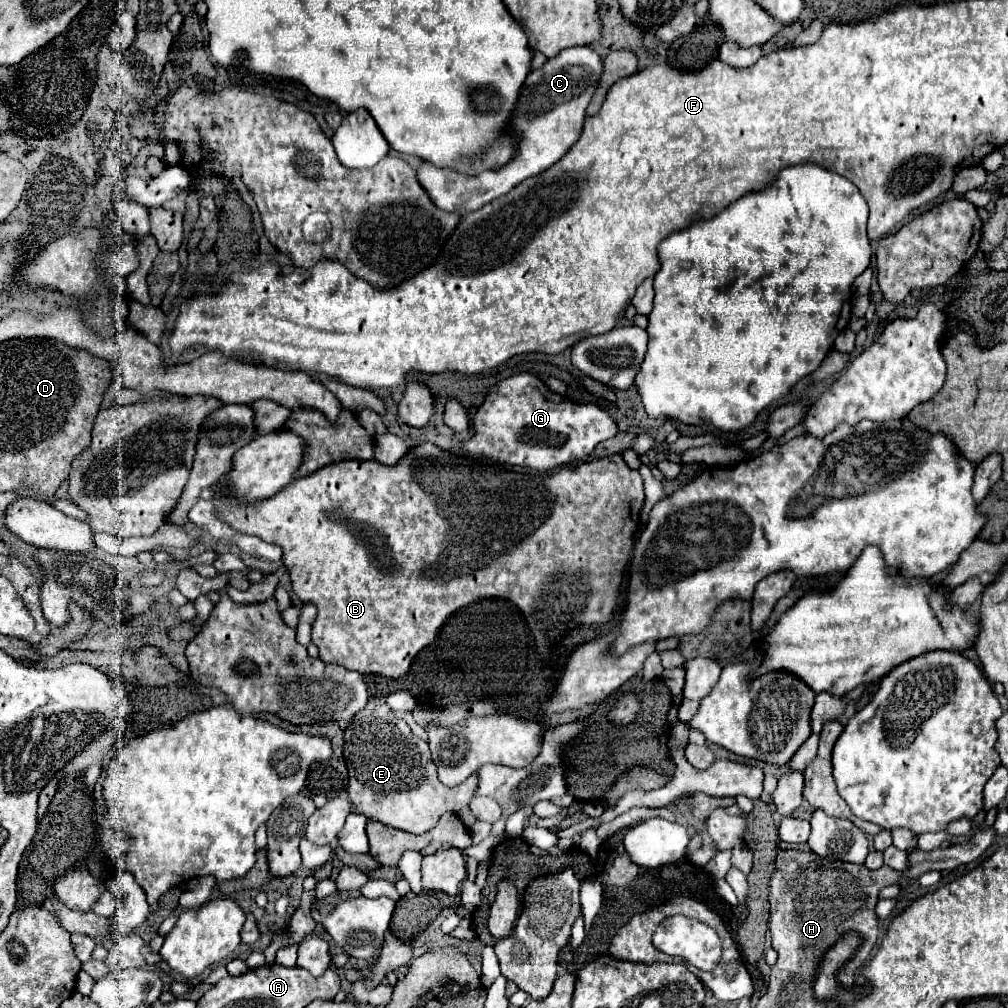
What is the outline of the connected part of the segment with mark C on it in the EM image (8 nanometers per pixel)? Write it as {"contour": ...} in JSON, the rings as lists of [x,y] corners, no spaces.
{"contour":[[[584,45],[560,51],[540,69],[530,71],[520,89],[518,103],[506,127],[506,135],[510,139],[514,139],[516,135],[516,151],[506,165],[476,175],[464,175],[454,167],[438,169],[428,161],[422,161],[416,171],[418,183],[424,187],[424,191],[438,209],[452,213],[472,213],[486,203],[506,195],[524,179],[544,173],[576,143],[586,117],[586,107],[598,87],[600,73],[602,61],[594,53],[594,49]]]}

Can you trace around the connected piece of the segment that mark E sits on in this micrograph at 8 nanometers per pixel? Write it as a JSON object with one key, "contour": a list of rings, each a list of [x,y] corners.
{"contour":[[[372,699],[344,731],[344,757],[350,771],[348,795],[354,811],[382,825],[422,835],[430,831],[444,813],[466,809],[476,793],[478,775],[470,775],[464,783],[446,787],[436,773],[436,765],[428,755],[428,743],[418,739],[410,725],[394,715],[384,701]]]}

